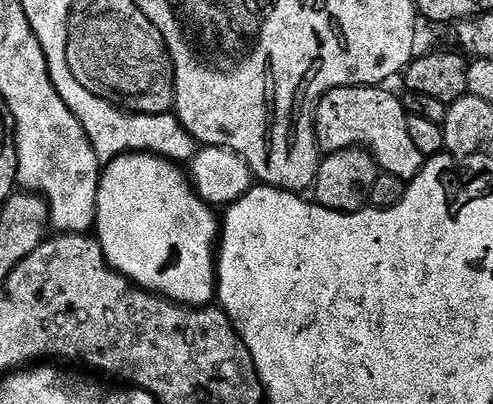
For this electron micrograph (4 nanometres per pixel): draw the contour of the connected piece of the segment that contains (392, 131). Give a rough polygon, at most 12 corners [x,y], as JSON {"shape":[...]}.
{"shape":[[343,86],[316,104],[324,154],[363,148],[406,184],[425,158],[401,95]]}

